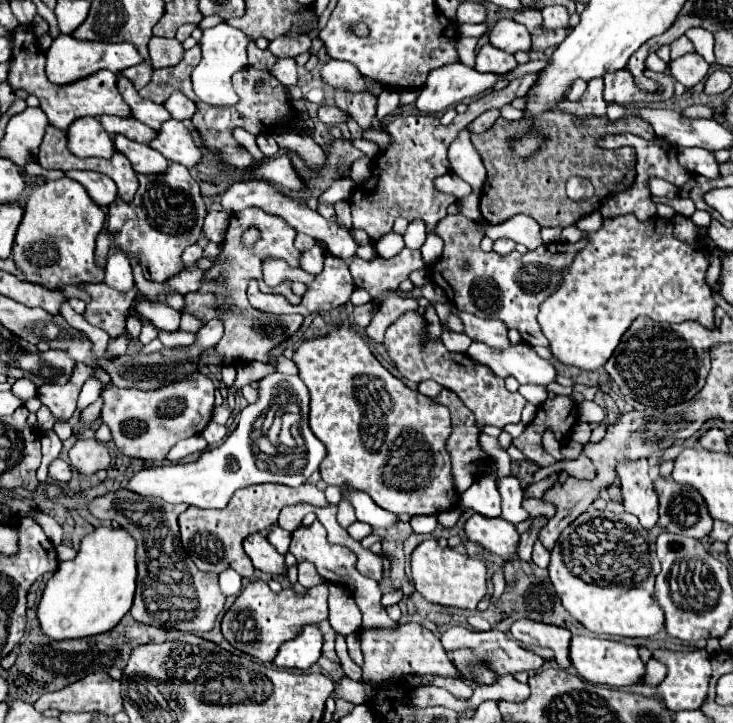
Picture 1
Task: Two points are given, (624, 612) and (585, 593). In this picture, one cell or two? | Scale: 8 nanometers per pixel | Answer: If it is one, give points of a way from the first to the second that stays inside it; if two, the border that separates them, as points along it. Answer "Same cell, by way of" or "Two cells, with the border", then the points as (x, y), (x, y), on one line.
Same cell, by way of (604, 601)

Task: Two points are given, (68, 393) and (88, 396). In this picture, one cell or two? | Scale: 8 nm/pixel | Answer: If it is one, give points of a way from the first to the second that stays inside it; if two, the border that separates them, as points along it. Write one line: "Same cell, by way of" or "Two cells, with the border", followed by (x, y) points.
Two cells, with the border (78, 410), (77, 401), (81, 389), (91, 375), (96, 375), (97, 379), (100, 379), (104, 386)

